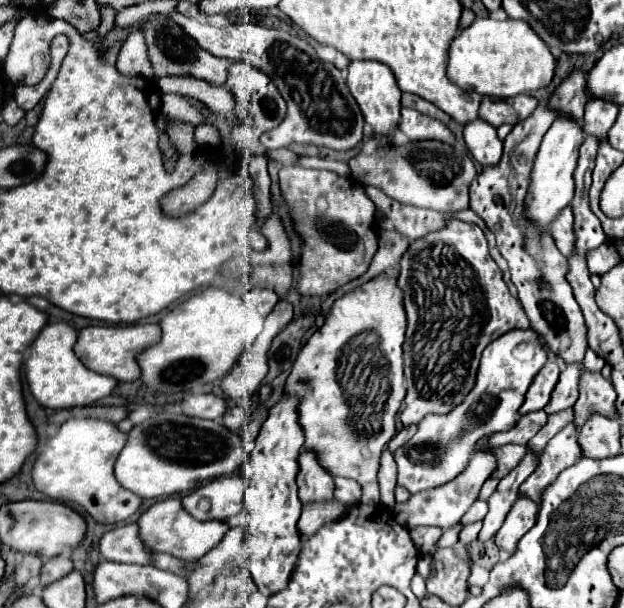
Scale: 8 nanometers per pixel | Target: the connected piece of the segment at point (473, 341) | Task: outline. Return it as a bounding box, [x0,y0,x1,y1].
[398,221,530,425]

